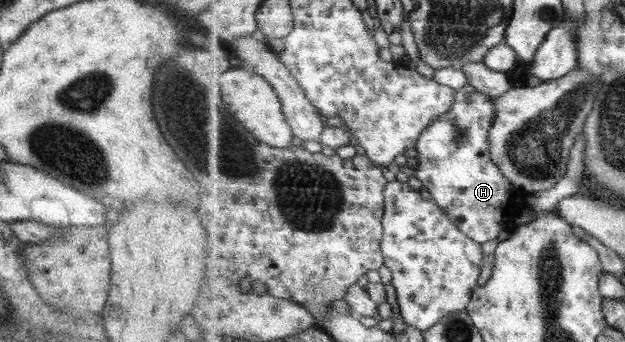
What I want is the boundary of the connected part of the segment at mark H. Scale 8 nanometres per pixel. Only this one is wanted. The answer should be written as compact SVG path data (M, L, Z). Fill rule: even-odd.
M459 90L451 111L435 119L415 146L419 163L413 176L422 182L432 199L457 226L479 244L487 244L507 230L525 196L525 191L513 186L493 162L489 129L495 116L497 108L492 97L477 91L465 93Z

